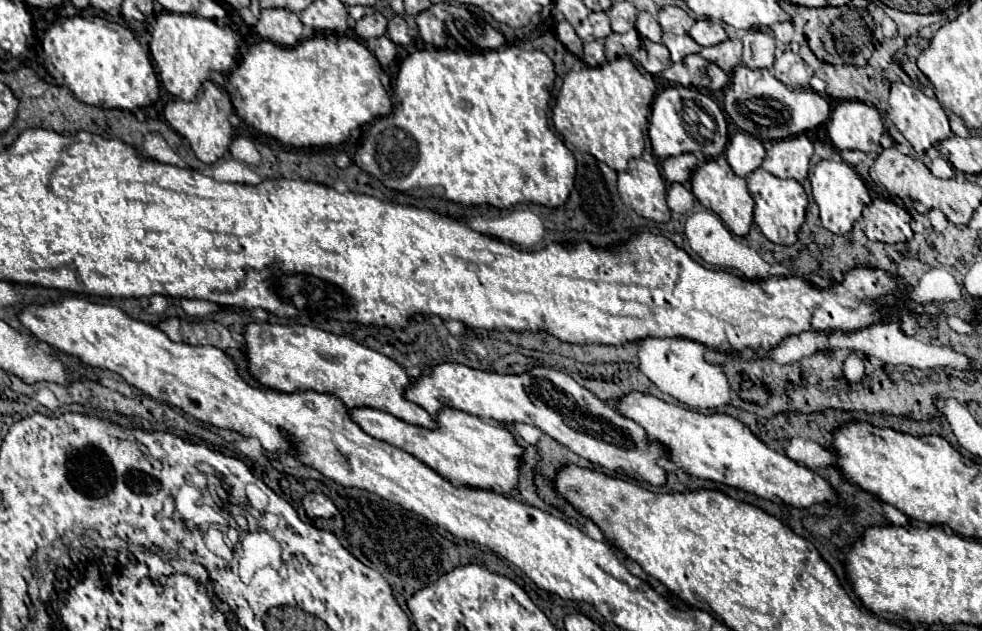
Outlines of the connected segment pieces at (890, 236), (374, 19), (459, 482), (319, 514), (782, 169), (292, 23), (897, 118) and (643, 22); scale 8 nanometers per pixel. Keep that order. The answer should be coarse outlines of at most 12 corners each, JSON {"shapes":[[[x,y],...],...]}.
{"shapes":[[[890,200],[864,208],[866,236],[878,242],[906,242],[911,216]],[[362,16],[354,32],[368,40],[386,32],[386,18]],[[442,406],[436,428],[348,410],[372,438],[428,462],[456,486],[518,484],[514,436]],[[322,492],[304,496],[310,518],[332,518],[338,510]],[[800,134],[776,142],[762,168],[804,182],[814,154]],[[266,8],[256,32],[280,46],[302,40],[300,18]],[[894,82],[890,120],[924,154],[952,136],[940,102]],[[638,12],[636,30],[660,42],[662,28],[648,12]]]}

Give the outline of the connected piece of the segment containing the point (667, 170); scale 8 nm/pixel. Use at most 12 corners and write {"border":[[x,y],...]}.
{"border":[[694,154],[662,160],[664,178],[688,186],[696,168]]}

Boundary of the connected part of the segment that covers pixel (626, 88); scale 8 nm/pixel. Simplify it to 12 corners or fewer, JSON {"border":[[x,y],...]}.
{"border":[[570,70],[552,122],[616,172],[646,146],[654,80]]}

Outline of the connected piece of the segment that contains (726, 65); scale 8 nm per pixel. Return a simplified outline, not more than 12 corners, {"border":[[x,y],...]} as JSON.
{"border":[[724,40],[702,48],[706,60],[726,74],[742,64],[742,42]]}

